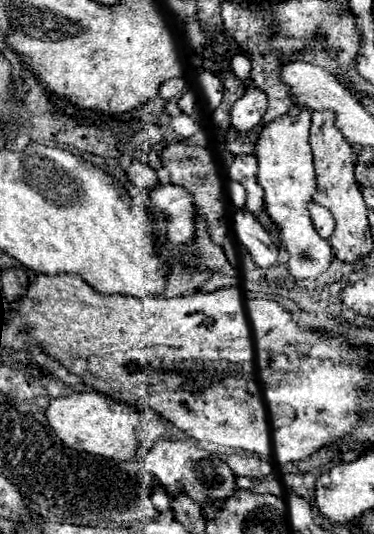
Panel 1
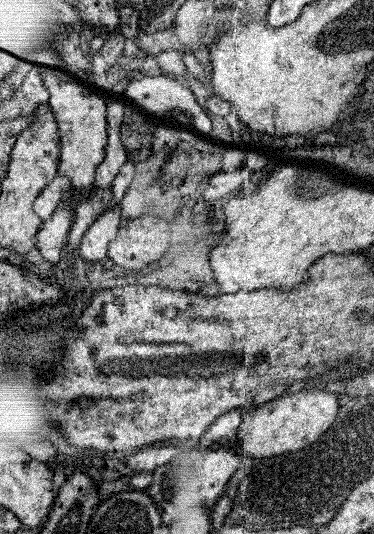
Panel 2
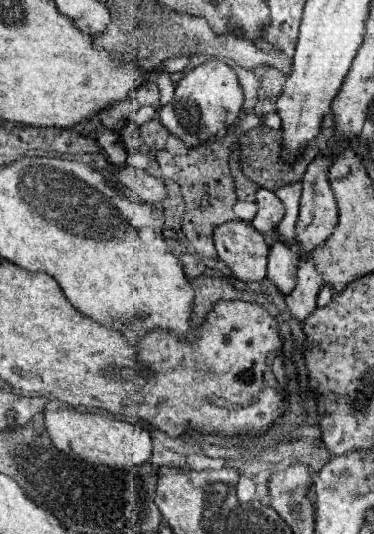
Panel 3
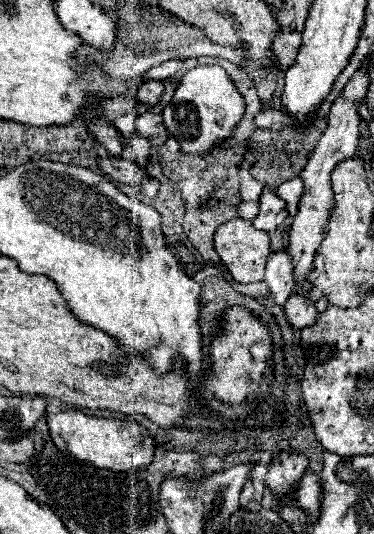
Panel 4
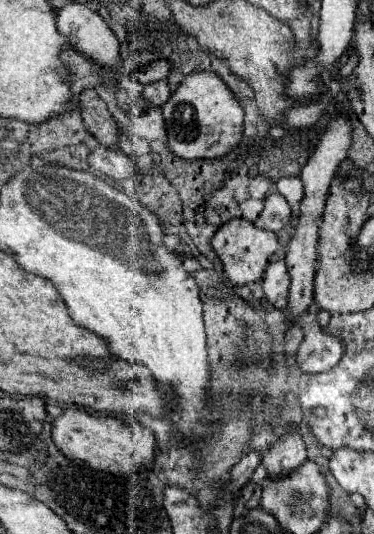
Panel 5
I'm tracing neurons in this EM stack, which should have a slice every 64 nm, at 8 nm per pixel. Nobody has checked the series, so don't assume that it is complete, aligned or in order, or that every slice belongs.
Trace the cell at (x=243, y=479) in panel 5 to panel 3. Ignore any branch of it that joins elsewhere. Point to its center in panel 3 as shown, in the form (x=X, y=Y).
(x=195, y=504)

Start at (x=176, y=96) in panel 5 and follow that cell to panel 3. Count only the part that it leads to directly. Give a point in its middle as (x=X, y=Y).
(x=208, y=99)

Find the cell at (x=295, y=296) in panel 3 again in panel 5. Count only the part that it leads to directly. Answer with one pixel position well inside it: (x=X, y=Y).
(x=319, y=352)

